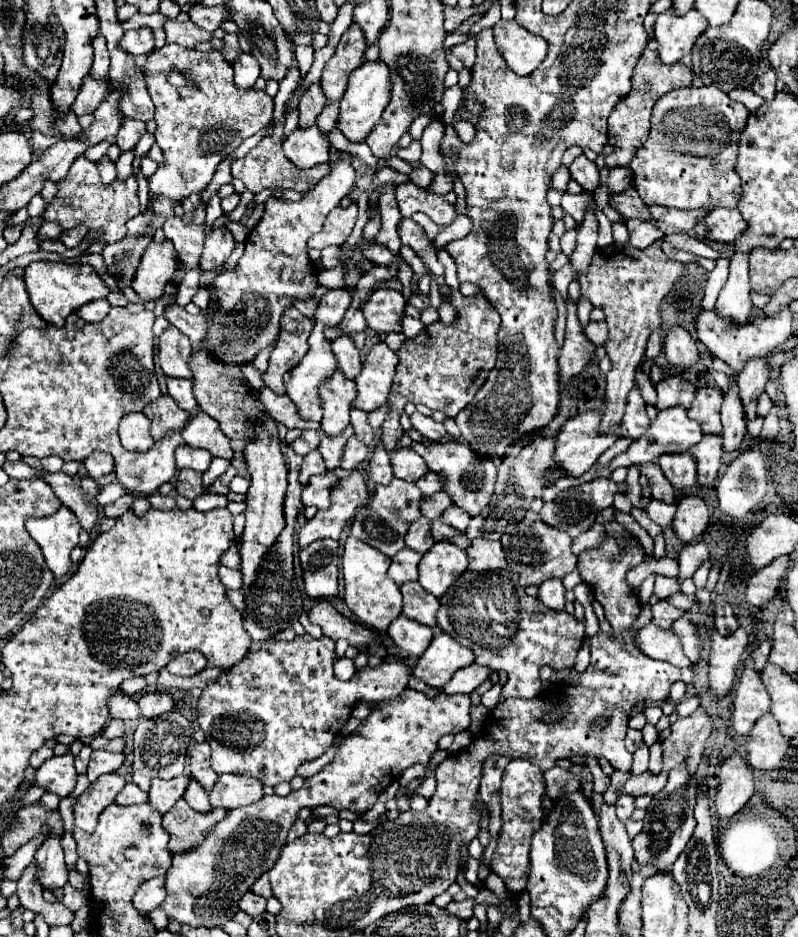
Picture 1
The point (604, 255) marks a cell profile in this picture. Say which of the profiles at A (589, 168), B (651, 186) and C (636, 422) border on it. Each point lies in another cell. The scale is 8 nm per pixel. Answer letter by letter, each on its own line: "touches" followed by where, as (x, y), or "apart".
A: apart
B: apart
C: touches (625, 404)

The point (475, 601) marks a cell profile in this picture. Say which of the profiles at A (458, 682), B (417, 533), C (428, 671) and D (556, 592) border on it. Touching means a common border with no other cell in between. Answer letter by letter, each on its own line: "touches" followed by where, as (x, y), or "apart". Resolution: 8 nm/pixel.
A: touches (483, 665)
B: apart
C: touches (459, 643)
D: touches (548, 607)

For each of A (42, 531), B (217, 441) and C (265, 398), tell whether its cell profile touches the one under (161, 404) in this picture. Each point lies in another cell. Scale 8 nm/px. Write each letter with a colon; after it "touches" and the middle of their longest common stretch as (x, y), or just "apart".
A: apart
B: touches (185, 424)
C: apart

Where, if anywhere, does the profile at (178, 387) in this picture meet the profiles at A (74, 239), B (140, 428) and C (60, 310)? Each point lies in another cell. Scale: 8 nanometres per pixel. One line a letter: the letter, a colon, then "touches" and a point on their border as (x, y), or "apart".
A: apart
B: apart
C: apart

